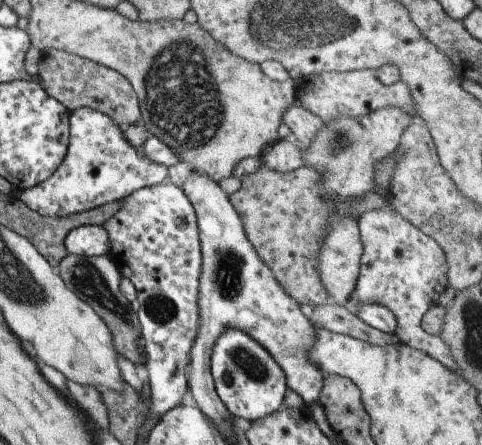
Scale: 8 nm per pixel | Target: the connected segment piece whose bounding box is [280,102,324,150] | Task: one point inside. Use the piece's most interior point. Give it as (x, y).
(303, 124)

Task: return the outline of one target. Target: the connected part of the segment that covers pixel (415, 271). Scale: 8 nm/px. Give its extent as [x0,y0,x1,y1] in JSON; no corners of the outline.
[345,208,456,373]

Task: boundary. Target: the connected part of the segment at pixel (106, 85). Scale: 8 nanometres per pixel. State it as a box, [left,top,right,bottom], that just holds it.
[33,50,141,131]

